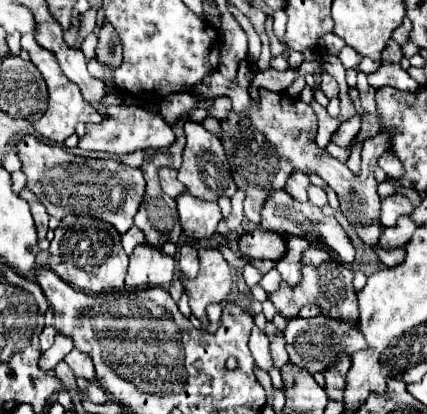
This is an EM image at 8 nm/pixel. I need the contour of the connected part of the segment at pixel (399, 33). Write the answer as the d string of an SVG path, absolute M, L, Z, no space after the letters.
M405 17L403 23L393 31L393 41L397 41L399 45L407 43L407 39L409 39L409 31L411 31L411 21Z

